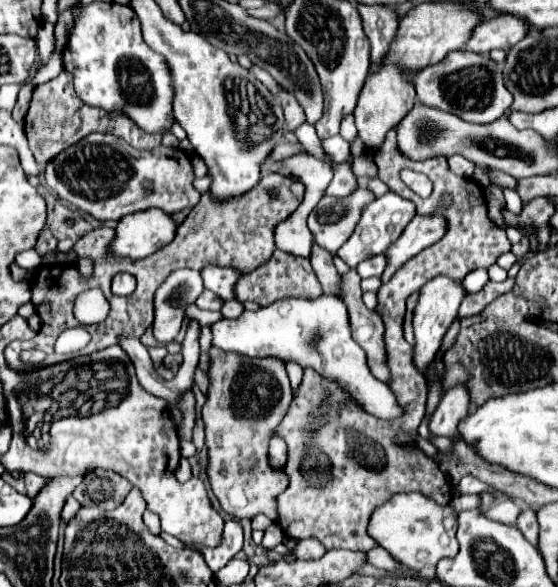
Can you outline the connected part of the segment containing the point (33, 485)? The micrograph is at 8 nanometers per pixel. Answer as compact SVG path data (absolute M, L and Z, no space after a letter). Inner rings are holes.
M24 473L24 483L26 483L26 495L32 499L32 497L36 497L36 493L40 491L40 487L42 487L42 479L38 477L38 475L34 475L34 473Z

